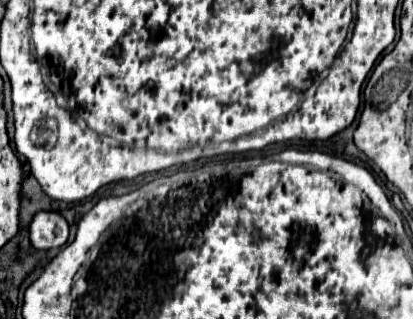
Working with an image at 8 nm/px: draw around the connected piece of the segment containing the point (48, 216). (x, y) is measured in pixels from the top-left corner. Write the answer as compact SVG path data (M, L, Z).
M40 211L30 221L30 245L34 249L56 249L68 241L68 223L56 211Z

